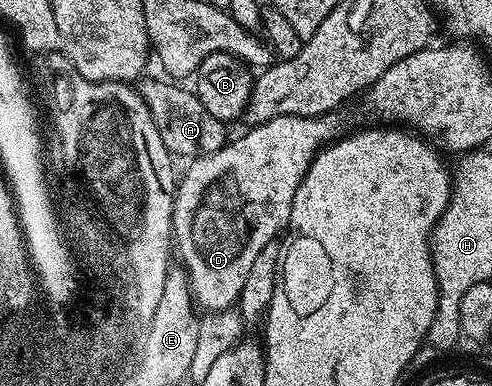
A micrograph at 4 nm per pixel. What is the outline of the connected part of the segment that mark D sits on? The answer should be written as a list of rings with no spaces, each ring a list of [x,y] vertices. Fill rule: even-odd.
[[[338,114],[282,115],[273,121],[248,126],[240,139],[232,138],[217,153],[192,158],[187,172],[180,174],[175,188],[175,204],[171,218],[173,251],[191,282],[196,308],[218,313],[234,308],[239,294],[256,260],[257,253],[286,228],[291,219],[291,197],[305,177],[318,151],[340,138]]]

